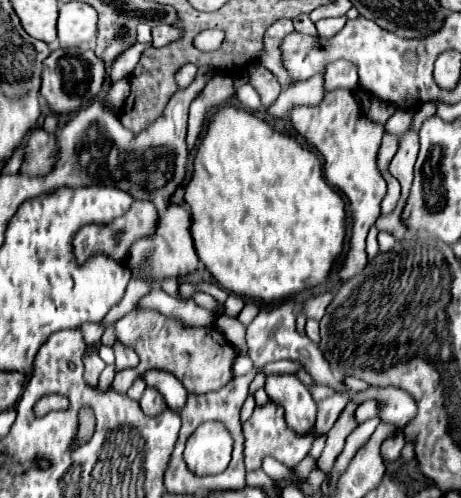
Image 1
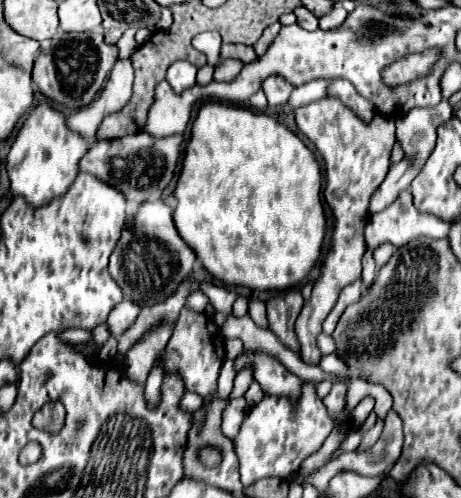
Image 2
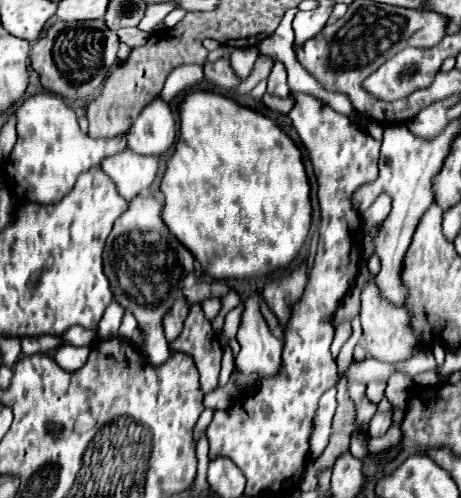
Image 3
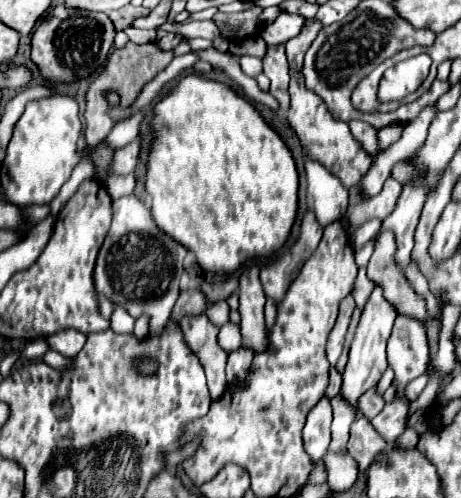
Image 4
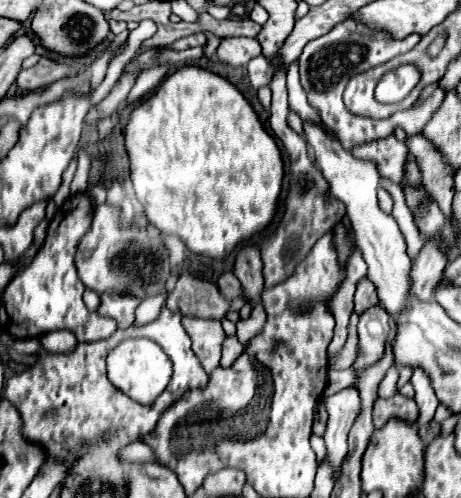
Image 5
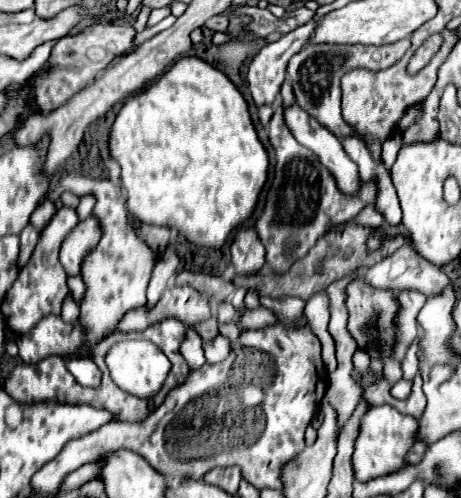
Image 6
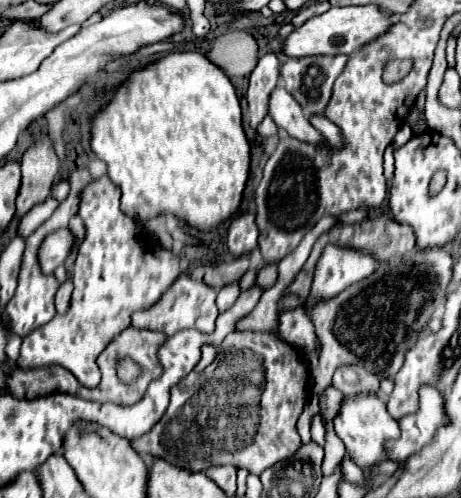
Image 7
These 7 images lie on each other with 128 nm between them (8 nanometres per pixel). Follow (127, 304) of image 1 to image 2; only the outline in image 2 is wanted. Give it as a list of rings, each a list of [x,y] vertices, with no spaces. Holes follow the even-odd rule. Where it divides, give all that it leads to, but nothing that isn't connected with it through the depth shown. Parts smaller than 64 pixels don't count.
[[[66,330],[66,332],[60,332],[60,338],[70,342],[72,346],[82,346],[86,342],[92,340],[92,330]]]

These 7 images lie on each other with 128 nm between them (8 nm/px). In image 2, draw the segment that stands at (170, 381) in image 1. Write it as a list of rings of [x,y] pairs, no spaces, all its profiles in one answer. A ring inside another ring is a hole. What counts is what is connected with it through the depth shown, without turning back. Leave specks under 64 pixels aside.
[[[184,390],[184,394],[182,394],[182,398],[180,398],[180,410],[186,410],[186,412],[194,412],[196,408],[200,408],[200,404],[202,404],[202,398],[200,396],[196,396],[196,394],[192,394],[192,392],[188,392],[188,390]]]

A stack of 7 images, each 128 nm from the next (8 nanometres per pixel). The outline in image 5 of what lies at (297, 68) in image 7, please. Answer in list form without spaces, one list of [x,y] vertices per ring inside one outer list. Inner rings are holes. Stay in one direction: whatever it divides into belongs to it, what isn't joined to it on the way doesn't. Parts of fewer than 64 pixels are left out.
[[[344,20],[340,24],[336,24],[326,36],[320,36],[320,38],[314,38],[312,42],[306,44],[304,52],[300,54],[298,62],[300,62],[300,80],[302,80],[302,88],[306,90],[306,96],[308,96],[308,102],[320,110],[320,116],[322,116],[322,122],[334,130],[334,134],[338,136],[340,144],[348,150],[352,150],[356,144],[362,144],[362,142],[372,142],[372,140],[378,140],[378,138],[386,138],[394,132],[396,126],[402,126],[410,136],[412,134],[418,134],[422,132],[424,124],[432,118],[432,112],[436,112],[436,108],[442,104],[444,100],[444,92],[442,88],[434,88],[434,92],[424,100],[420,102],[418,106],[410,106],[408,110],[400,110],[396,114],[392,114],[390,118],[384,118],[384,120],[374,120],[374,118],[362,118],[362,116],[356,116],[356,114],[350,114],[344,106],[344,100],[342,100],[342,94],[344,94],[344,88],[348,84],[348,80],[354,76],[354,74],[360,74],[360,72],[366,72],[368,68],[372,66],[378,66],[378,64],[384,64],[388,60],[392,60],[394,56],[398,54],[404,54],[408,50],[412,50],[418,42],[420,42],[420,34],[410,34],[402,40],[396,40],[392,38],[388,32],[384,30],[372,30],[368,28],[366,24],[358,22],[358,20]]]

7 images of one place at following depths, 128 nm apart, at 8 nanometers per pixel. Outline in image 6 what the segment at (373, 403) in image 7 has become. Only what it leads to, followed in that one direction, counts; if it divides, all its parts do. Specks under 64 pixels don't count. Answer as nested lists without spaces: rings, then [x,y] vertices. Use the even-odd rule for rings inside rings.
[[[372,406],[364,416],[360,434],[356,440],[356,450],[352,456],[354,472],[358,482],[368,482],[378,476],[392,474],[406,466],[406,454],[416,444],[418,436],[418,420],[410,414],[402,414],[392,406]]]

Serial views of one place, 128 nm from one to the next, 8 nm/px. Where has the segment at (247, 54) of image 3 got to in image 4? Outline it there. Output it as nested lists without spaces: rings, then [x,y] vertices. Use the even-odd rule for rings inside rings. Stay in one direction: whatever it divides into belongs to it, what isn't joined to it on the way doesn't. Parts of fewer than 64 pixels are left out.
[[[240,56],[240,68],[246,76],[250,78],[256,78],[260,72],[262,72],[262,60],[260,58],[254,58],[254,56]]]

